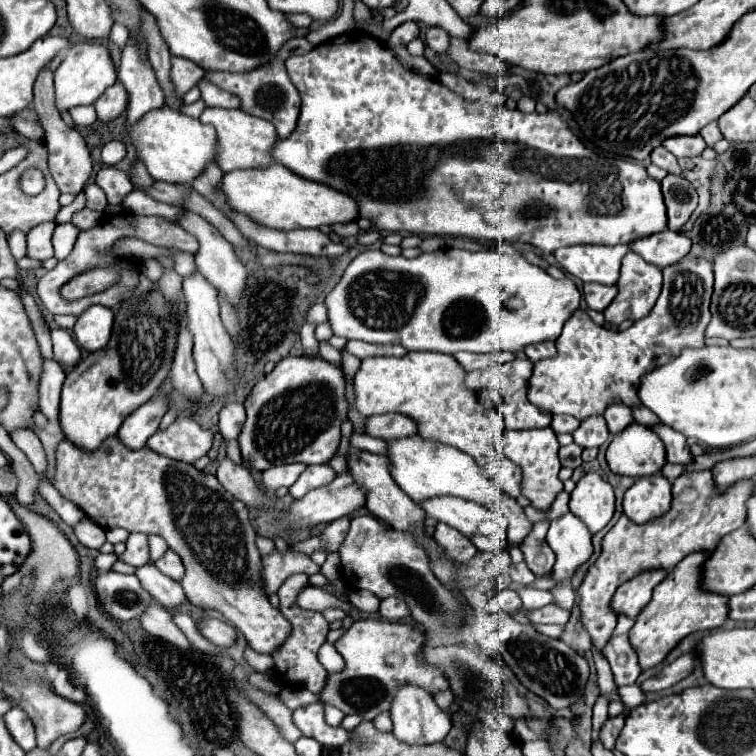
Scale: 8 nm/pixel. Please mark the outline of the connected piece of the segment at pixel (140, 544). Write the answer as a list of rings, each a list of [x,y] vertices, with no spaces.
[[[131,533],[127,539],[127,549],[125,553],[117,555],[119,561],[129,563],[133,567],[141,567],[149,563],[149,545],[147,545],[147,535],[143,533]]]

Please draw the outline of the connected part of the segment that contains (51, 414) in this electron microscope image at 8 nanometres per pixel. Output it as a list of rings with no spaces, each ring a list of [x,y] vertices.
[[[43,359],[43,373],[39,379],[39,409],[49,421],[57,421],[59,415],[59,391],[65,373],[57,361]]]

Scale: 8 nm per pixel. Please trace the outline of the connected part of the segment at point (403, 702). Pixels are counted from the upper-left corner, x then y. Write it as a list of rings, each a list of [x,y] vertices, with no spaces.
[[[405,683],[397,689],[391,703],[391,719],[393,719],[393,733],[397,735],[397,739],[405,743],[417,743],[417,745],[437,743],[443,741],[451,729],[451,717],[437,707],[433,695],[423,687],[411,683]]]

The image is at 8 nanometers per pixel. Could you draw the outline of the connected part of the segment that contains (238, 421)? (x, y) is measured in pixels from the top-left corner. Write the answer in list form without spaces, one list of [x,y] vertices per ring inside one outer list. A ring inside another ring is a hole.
[[[227,403],[219,411],[219,433],[227,439],[237,439],[245,423],[245,407],[241,403]]]

